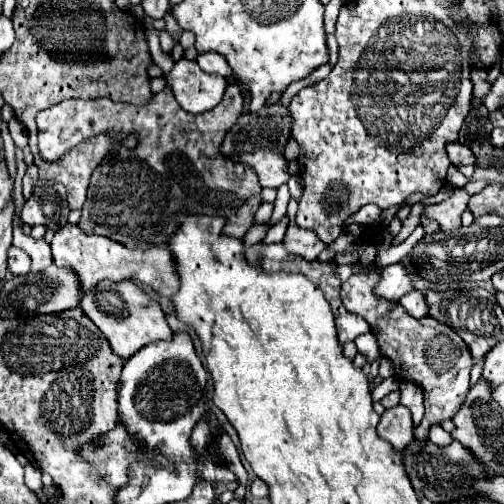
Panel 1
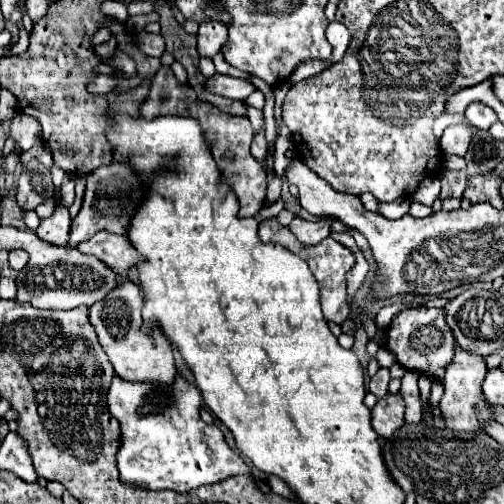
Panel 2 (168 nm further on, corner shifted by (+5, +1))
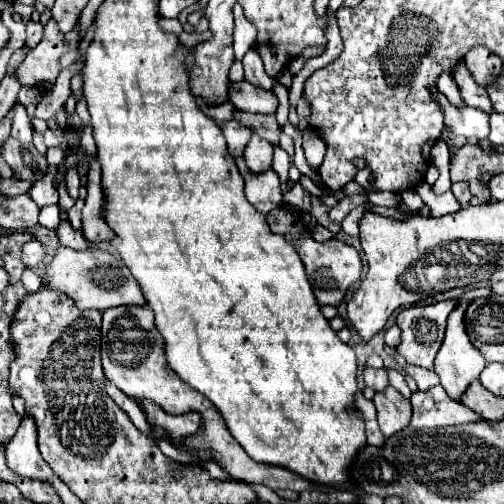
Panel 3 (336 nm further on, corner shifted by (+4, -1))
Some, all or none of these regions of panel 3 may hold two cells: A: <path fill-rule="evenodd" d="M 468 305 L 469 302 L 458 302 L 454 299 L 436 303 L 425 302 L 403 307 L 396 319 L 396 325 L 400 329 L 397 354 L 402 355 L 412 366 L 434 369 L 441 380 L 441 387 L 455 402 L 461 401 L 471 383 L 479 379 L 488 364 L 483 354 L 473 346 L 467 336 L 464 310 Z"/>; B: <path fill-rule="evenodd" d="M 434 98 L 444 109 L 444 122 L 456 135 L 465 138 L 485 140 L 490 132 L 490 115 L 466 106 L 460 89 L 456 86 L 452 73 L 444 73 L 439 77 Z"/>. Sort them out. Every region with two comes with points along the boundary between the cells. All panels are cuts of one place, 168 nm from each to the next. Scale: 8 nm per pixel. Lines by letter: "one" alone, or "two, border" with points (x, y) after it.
A: two, border (459, 302), (447, 317), (442, 343), (435, 355), (433, 368)
B: two, border (436, 90), (458, 108), (465, 107)

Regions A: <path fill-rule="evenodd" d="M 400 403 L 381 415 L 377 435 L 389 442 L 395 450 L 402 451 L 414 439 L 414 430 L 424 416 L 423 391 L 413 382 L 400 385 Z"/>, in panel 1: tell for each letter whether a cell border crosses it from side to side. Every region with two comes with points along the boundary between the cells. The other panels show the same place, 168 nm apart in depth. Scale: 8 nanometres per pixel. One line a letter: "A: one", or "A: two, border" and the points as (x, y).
A: two, border (399, 403), (409, 410), (415, 427)

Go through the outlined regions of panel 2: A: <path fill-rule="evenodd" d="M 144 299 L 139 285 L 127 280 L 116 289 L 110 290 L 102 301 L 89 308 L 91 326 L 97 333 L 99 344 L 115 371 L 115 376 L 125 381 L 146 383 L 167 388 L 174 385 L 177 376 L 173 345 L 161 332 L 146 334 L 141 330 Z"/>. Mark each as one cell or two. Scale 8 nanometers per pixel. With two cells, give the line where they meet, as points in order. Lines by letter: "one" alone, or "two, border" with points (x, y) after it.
A: one

